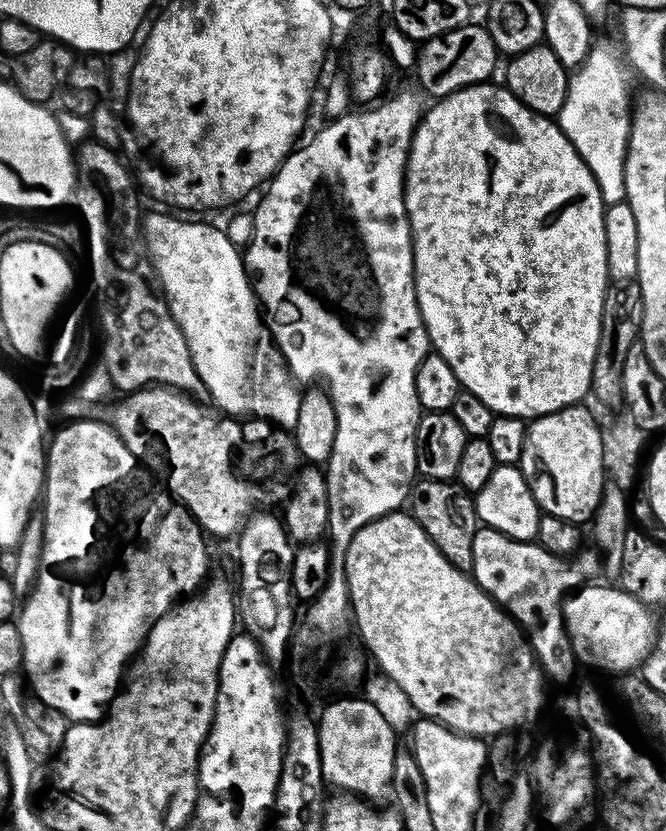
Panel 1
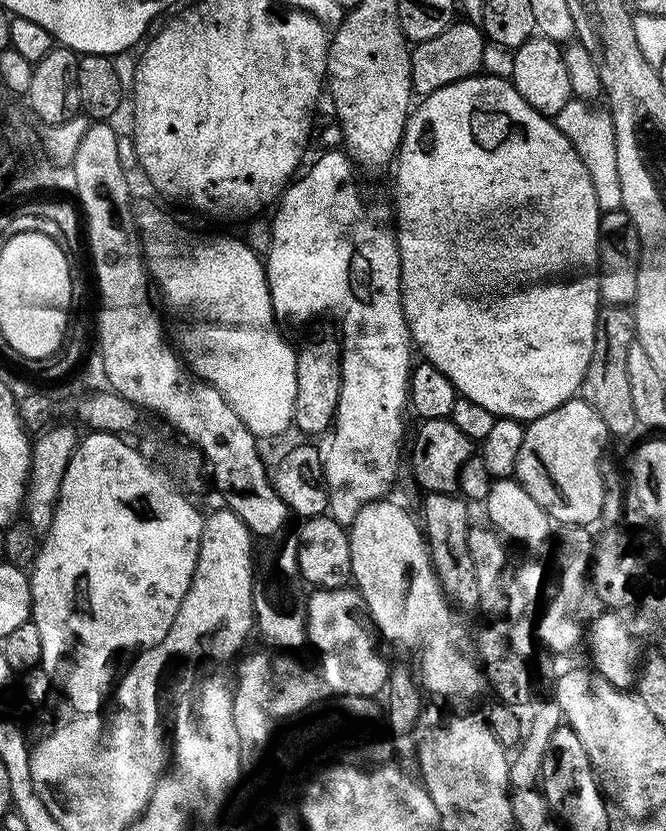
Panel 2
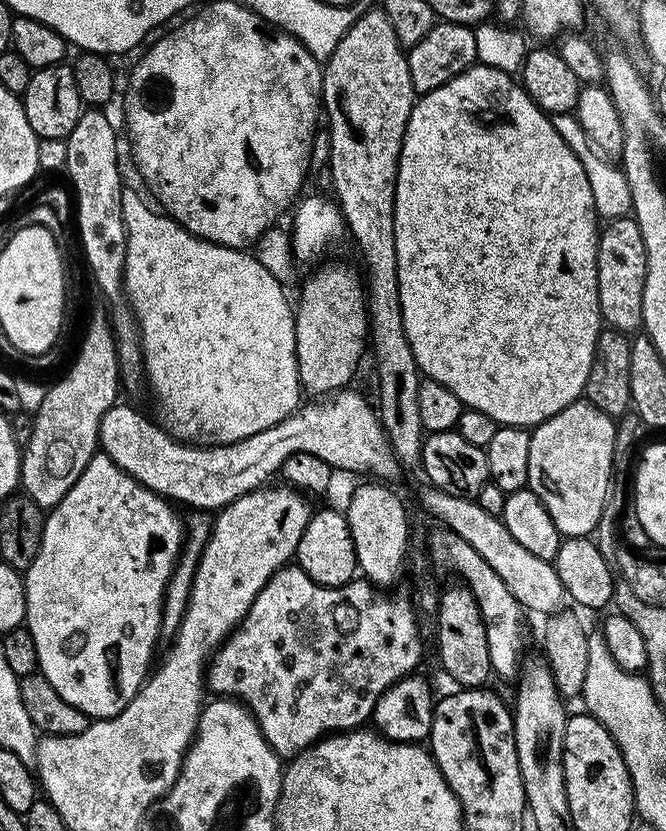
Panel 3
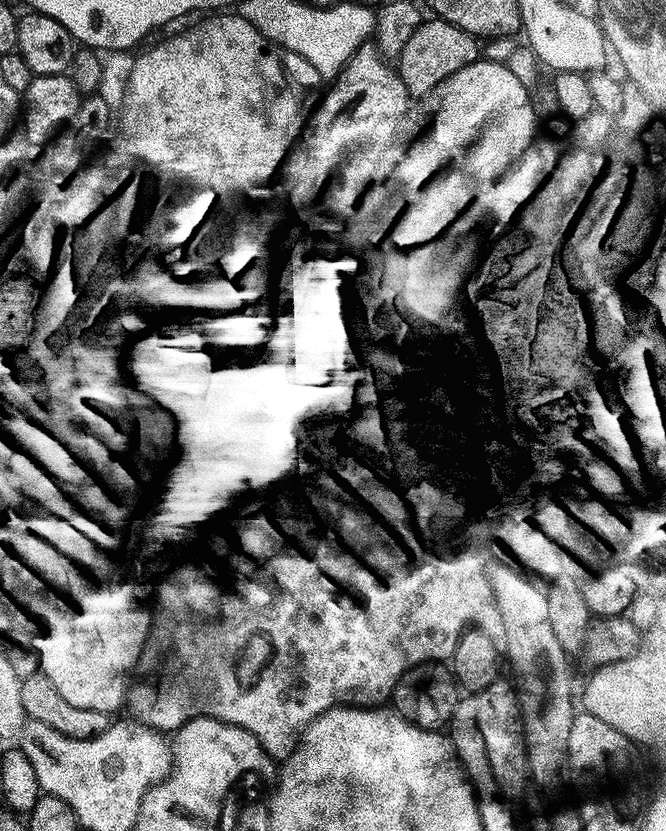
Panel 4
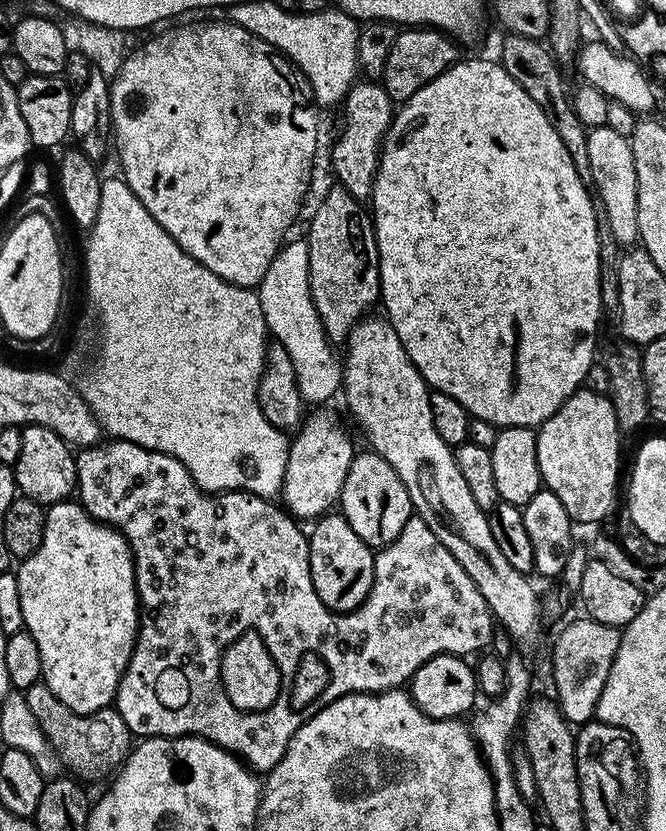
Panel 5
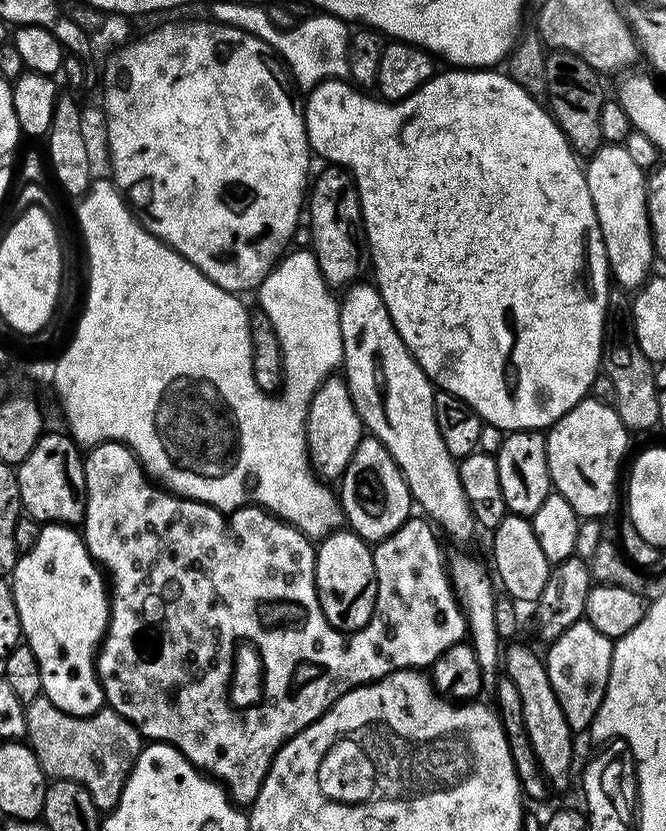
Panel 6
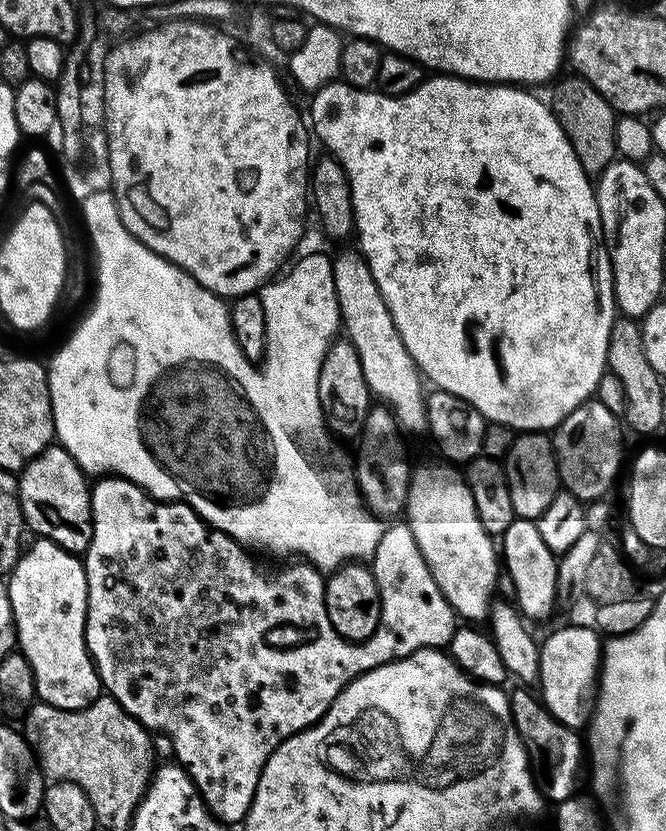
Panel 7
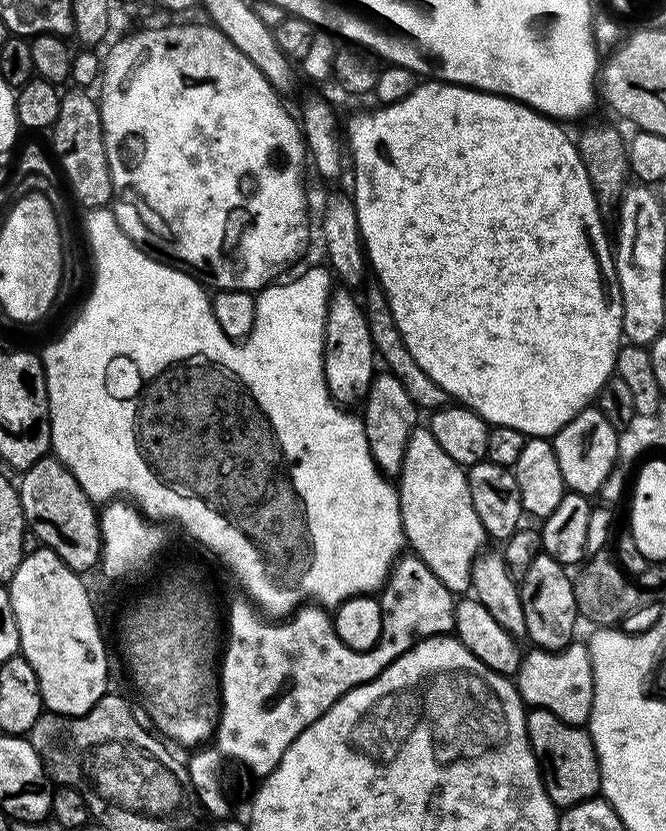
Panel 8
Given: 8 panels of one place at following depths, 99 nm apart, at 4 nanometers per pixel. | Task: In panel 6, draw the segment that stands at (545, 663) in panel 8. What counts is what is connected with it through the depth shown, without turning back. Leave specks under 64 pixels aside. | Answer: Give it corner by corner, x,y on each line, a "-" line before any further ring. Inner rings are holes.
587,618
579,619
547,645
546,665
550,686
573,733
587,733
594,716
598,714
608,689
613,647
613,641
596,630

